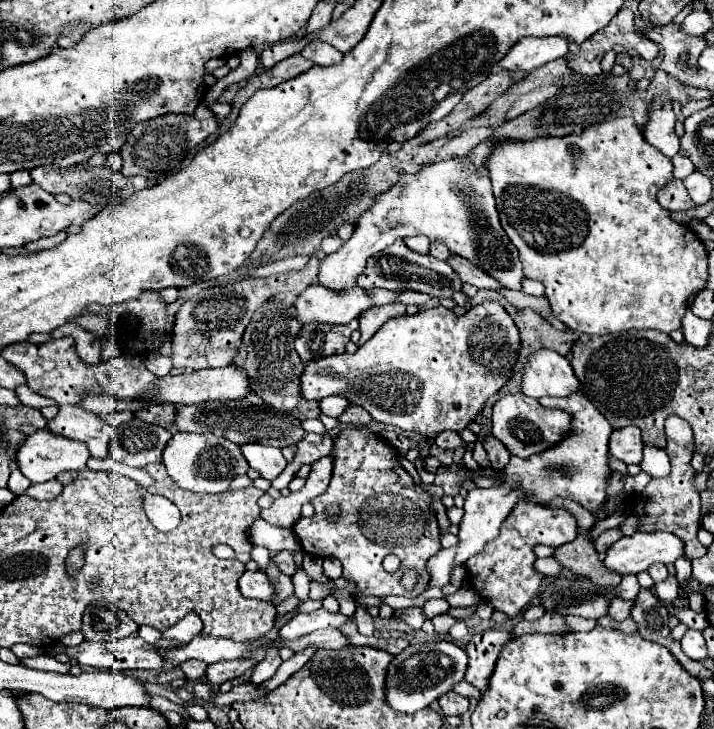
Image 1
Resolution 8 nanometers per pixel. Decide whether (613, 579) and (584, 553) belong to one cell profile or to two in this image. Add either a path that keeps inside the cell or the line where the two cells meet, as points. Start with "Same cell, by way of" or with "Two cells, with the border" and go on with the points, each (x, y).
Same cell, by way of (597, 573)

